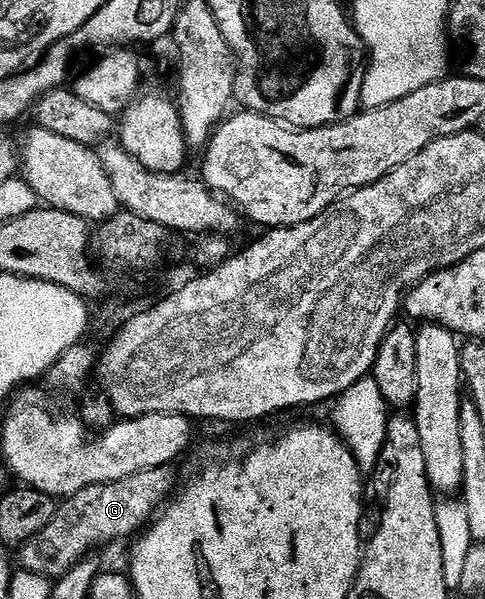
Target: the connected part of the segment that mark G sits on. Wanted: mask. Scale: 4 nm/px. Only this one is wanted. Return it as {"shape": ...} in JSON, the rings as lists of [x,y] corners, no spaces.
{"shape":[[[171,466],[146,469],[142,473],[122,477],[122,481],[95,483],[67,496],[57,506],[54,521],[19,548],[19,570],[57,581],[89,553],[100,549],[98,547],[103,543],[112,543],[115,539],[131,540],[137,533],[143,532],[157,512],[173,498],[178,482],[172,470]]]}

